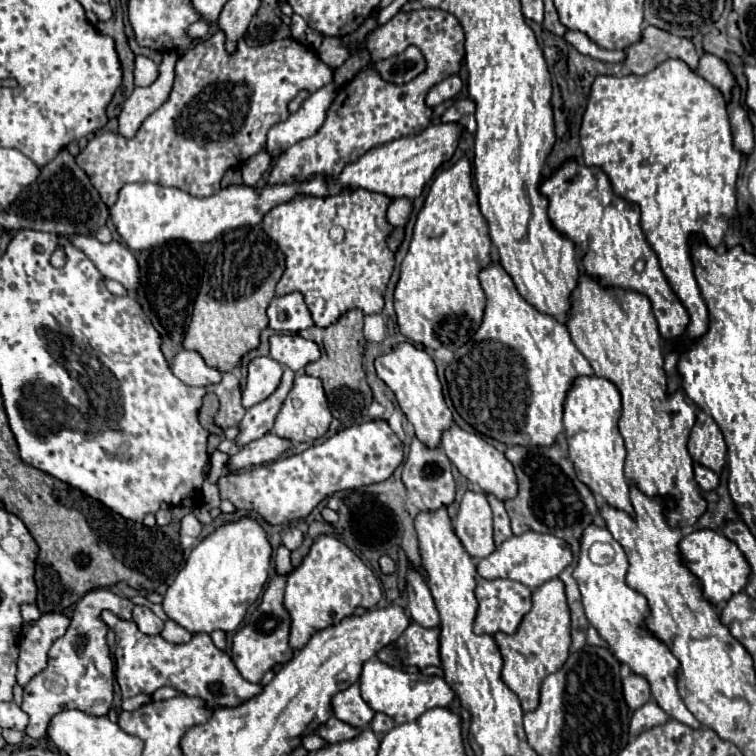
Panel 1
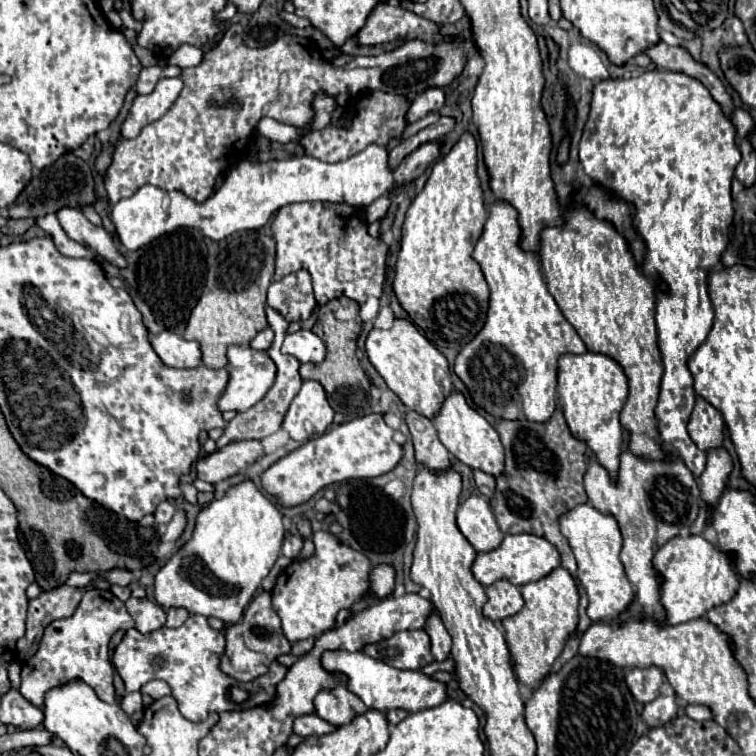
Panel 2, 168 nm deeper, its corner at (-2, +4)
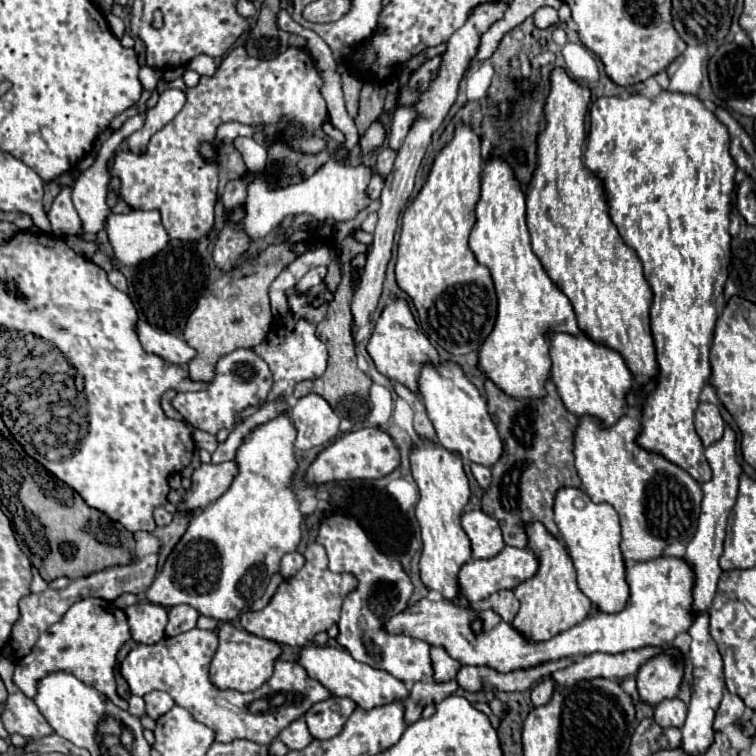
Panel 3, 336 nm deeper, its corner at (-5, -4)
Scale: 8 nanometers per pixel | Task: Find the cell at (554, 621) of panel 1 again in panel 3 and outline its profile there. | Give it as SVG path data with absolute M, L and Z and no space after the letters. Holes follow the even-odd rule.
M539 521L525 523L523 531L527 535L527 549L539 559L539 569L531 579L523 581L515 589L515 597L519 599L521 607L513 619L513 625L521 633L527 633L531 641L547 641L555 633L571 629L573 625L583 621L591 611L591 601L577 587L575 567L567 547L559 539L555 539Z

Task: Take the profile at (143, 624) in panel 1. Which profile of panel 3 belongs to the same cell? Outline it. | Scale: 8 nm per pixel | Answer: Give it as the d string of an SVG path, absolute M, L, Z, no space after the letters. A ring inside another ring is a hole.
M137 603L127 611L127 623L131 629L131 637L137 643L157 643L165 637L167 625L167 609L155 603Z

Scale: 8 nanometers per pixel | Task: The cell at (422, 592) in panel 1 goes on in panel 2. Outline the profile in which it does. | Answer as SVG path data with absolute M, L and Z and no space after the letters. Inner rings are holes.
M432 609L430 617L428 617L428 623L424 627L424 631L430 635L430 641L432 641L432 655L436 661L444 661L450 653L450 647L452 647L452 639L438 615L436 609Z

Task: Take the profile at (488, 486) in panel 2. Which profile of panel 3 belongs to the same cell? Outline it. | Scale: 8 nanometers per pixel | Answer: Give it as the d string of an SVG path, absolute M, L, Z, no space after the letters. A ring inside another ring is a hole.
M471 463L471 473L473 477L477 479L477 483L487 489L487 485L491 483L491 469L485 467L485 465L479 465L479 463Z

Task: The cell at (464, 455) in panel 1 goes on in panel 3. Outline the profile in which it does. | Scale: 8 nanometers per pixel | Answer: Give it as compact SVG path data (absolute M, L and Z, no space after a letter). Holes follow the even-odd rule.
M443 361L439 365L425 363L419 375L419 393L427 409L427 415L435 427L437 441L445 449L457 451L465 461L481 463L485 467L491 467L501 457L503 443L487 411L485 397L467 379L459 363L455 361Z

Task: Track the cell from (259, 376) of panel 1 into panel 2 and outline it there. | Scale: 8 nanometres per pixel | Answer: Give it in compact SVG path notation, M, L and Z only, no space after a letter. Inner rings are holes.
M230 347L228 361L230 381L218 401L218 407L220 411L246 411L272 387L276 365L266 351L252 351L250 347Z

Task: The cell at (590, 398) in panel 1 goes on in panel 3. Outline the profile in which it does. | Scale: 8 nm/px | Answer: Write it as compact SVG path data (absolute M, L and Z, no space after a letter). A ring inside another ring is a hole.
M551 333L549 345L549 357L553 363L551 381L555 383L565 407L571 413L577 417L595 415L605 425L615 423L621 415L627 413L625 395L633 387L633 375L619 351L595 343L585 333Z

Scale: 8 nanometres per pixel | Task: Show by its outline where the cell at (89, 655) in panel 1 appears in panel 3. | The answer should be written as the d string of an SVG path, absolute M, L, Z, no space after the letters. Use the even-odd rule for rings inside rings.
M93 597L83 599L75 603L59 623L51 625L37 639L29 655L15 663L13 683L27 697L35 697L35 681L39 681L39 677L43 677L43 673L49 673L51 669L63 669L79 677L85 685L91 685L99 689L103 695L111 697L111 701L115 701L115 705L119 705L121 709L127 709L127 701L121 699L115 691L115 655L127 639L131 639L127 617L117 605Z

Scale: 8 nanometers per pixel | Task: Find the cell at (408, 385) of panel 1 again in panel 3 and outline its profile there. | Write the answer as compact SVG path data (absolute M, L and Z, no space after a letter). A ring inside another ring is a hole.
M395 299L395 301L385 305L379 319L375 321L375 329L373 329L373 335L369 339L367 351L383 375L407 385L415 393L419 389L417 387L419 365L423 365L423 361L439 361L437 349L421 333L421 329L419 329L419 325L417 325L417 321L415 321L405 299Z

